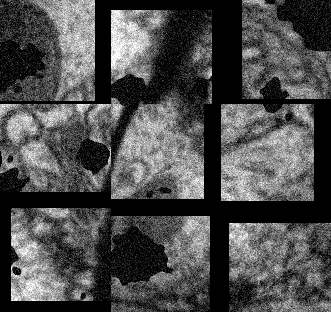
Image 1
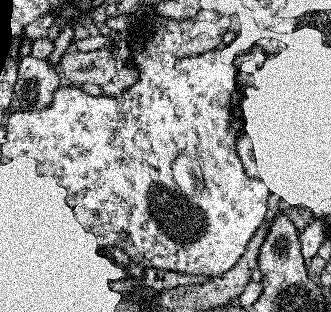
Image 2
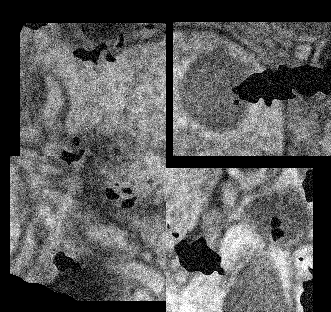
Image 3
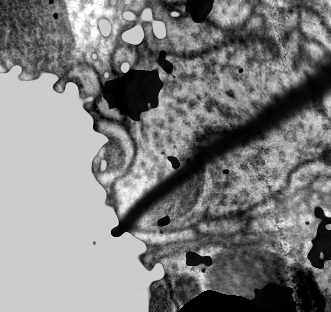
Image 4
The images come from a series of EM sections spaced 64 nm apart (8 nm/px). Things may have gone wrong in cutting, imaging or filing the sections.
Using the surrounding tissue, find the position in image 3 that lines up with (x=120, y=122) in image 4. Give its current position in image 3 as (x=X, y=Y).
(x=228, y=186)

